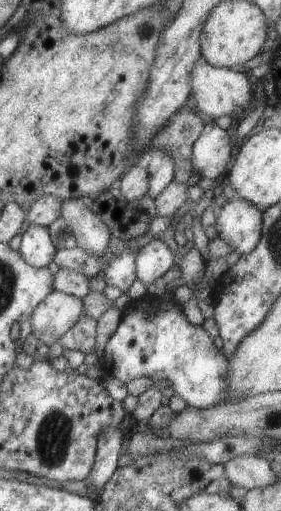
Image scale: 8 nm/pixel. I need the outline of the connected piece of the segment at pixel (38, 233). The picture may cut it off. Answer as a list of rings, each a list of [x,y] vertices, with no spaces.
[[[30,224],[27,226],[25,233],[21,233],[20,255],[28,265],[35,268],[48,267],[58,253],[49,229]]]

